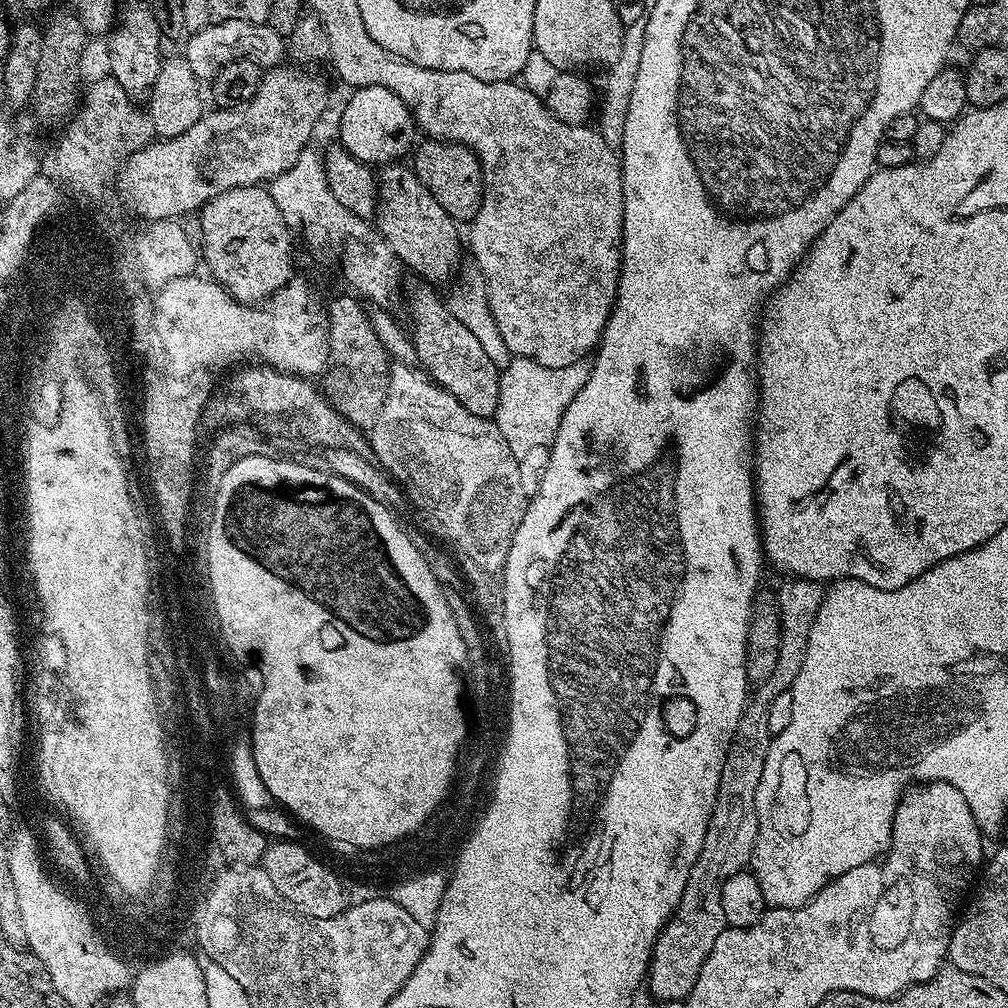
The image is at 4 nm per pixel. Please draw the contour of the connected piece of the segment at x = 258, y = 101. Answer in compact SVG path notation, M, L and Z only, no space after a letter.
M284 67L267 69L261 75L258 90L245 104L205 111L190 130L164 139L163 147L149 148L148 152L136 155L124 174L124 192L131 201L129 213L144 222L183 218L187 212L202 209L208 200L228 188L263 185L293 168L297 158L309 147L308 139L328 104L328 88L308 72Z

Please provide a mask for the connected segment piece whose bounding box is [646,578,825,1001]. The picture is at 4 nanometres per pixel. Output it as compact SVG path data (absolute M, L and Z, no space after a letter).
M788 578L785 581L781 588L775 589L776 607L780 610L778 662L775 663L770 678L766 678L766 682L762 682L751 693L748 703L744 705L738 730L722 766L718 798L710 814L698 862L694 862L690 870L686 890L682 890L682 898L676 911L660 931L660 937L652 948L646 988L653 997L661 1001L685 1001L690 990L694 990L694 982L698 982L698 974L710 954L710 949L714 947L714 941L726 927L726 914L722 914L722 886L726 886L726 878L745 871L752 863L752 851L758 840L756 791L762 778L762 766L770 743L767 711L770 710L770 702L774 701L778 694L791 689L794 678L798 678L798 670L802 670L802 658L806 652L812 619L816 617L825 593L825 589L815 580Z

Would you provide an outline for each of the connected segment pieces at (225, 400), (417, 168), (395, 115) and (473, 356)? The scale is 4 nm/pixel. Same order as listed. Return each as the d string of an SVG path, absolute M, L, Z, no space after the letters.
M259 362L237 367L225 376L228 377L217 386L216 393L203 401L208 407L208 412L204 412L208 424L216 424L216 420L219 425L229 425L228 420L252 420L252 424L260 424L267 435L276 432L272 439L276 442L282 442L282 434L290 434L290 428L296 428L308 438L308 446L313 449L322 450L324 442L324 450L353 452L358 458L373 459L372 442L365 429L346 419L331 399L312 385L315 383L311 379L279 372Z
M424 138L415 145L410 167L418 174L418 178L422 178L430 194L438 198L438 206L442 206L442 210L446 210L453 220L471 222L476 217L484 197L484 169L472 149L451 140Z
M386 86L358 88L351 95L340 116L338 140L344 149L355 160L369 166L383 166L399 161L404 155L407 157L417 139L418 129L416 119L412 117L412 111L406 106L406 102L402 102L402 98L398 98L398 94L394 94L394 90L388 90Z
M426 282L417 285L408 300L408 316L412 319L410 339L419 367L441 388L458 398L470 414L492 418L498 406L501 369L490 362L486 350L482 350L482 342L478 342L478 338L470 334L470 329L454 318L447 303L435 293L437 291Z

